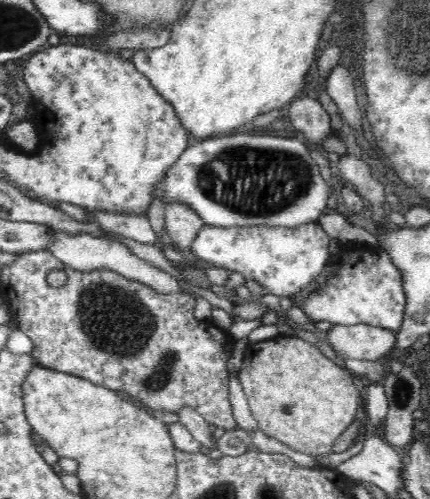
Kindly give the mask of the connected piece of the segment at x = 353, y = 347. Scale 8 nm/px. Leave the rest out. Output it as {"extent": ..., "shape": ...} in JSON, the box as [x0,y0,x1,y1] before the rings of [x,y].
{"extent":[326,324,397,361],"shape":[[[333,324],[326,333],[328,344],[333,347],[338,359],[353,358],[353,360],[382,361],[397,345],[397,333],[369,324],[355,324],[351,327],[346,324]]]}

